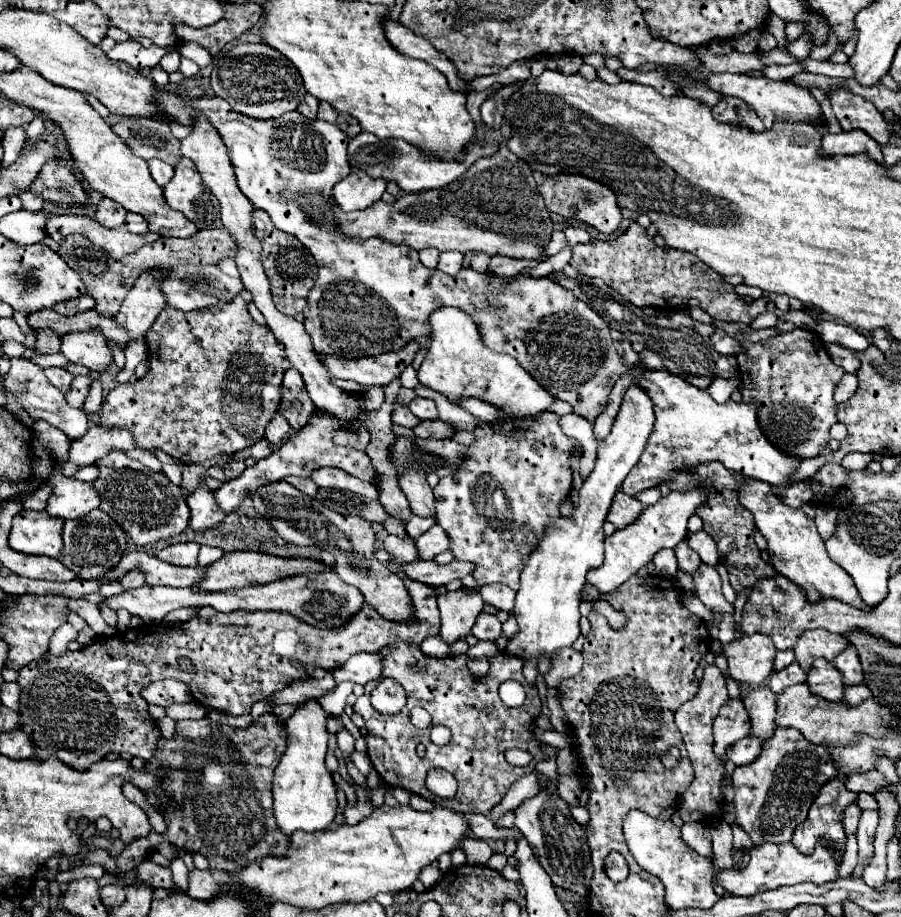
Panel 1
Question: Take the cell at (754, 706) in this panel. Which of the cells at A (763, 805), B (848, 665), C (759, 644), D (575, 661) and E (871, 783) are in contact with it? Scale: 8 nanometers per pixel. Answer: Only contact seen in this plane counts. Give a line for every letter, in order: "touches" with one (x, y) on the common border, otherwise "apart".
A: touches (771, 736)
B: apart
C: touches (758, 685)
D: apart
E: apart

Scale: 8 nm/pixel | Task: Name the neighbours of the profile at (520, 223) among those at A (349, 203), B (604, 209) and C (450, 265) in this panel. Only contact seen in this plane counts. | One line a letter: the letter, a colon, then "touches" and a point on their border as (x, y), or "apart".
A: touches (341, 210)
B: touches (542, 196)
C: touches (454, 250)

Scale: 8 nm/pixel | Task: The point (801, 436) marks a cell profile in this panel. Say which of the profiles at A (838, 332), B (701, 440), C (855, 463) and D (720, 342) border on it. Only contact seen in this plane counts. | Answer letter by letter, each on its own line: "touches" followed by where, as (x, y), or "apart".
A: touches (819, 336)
B: touches (766, 432)
C: apart
D: touches (742, 351)

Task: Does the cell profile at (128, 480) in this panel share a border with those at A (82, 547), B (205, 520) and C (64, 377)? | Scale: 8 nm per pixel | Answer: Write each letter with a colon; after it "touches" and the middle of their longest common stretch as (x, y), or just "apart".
A: touches (115, 521)
B: touches (189, 511)
C: apart

